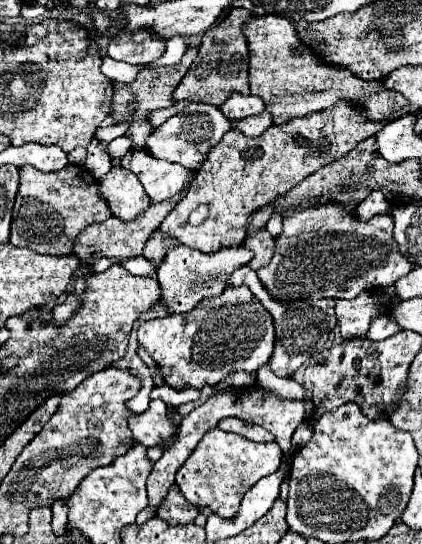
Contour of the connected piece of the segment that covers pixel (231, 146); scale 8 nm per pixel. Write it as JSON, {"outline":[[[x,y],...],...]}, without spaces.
{"outline":[[[341,99],[329,109],[295,117],[285,125],[271,125],[255,139],[245,137],[237,129],[227,131],[225,139],[213,147],[207,161],[197,171],[197,179],[191,183],[187,195],[149,237],[141,255],[159,267],[169,249],[169,245],[163,243],[167,237],[175,237],[177,243],[199,249],[201,253],[215,253],[223,247],[243,245],[243,239],[247,237],[245,223],[257,207],[285,195],[319,167],[341,159],[355,149],[357,143],[377,135],[387,123],[389,121],[375,123],[367,119],[361,105]]]}

